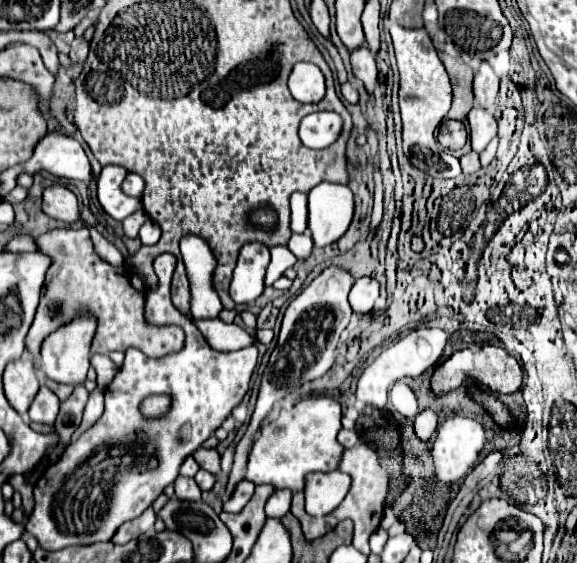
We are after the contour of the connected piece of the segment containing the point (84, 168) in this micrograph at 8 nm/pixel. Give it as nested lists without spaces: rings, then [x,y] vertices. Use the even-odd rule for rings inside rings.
[[[54,129],[52,133],[46,133],[36,143],[34,155],[28,161],[26,173],[36,173],[36,171],[48,171],[56,177],[80,179],[86,183],[90,181],[90,175],[92,175],[90,161],[82,145],[74,137],[68,137],[58,129]]]

